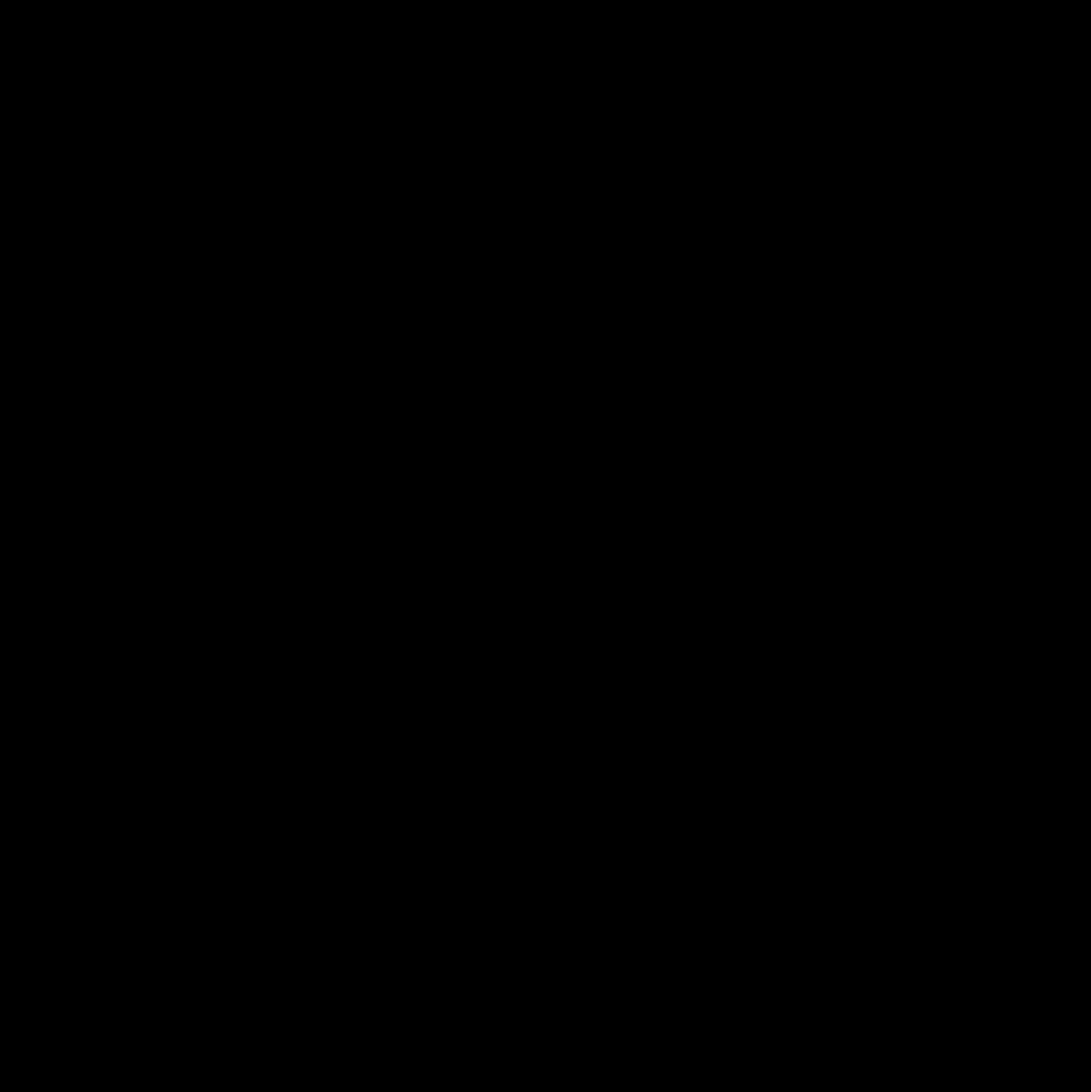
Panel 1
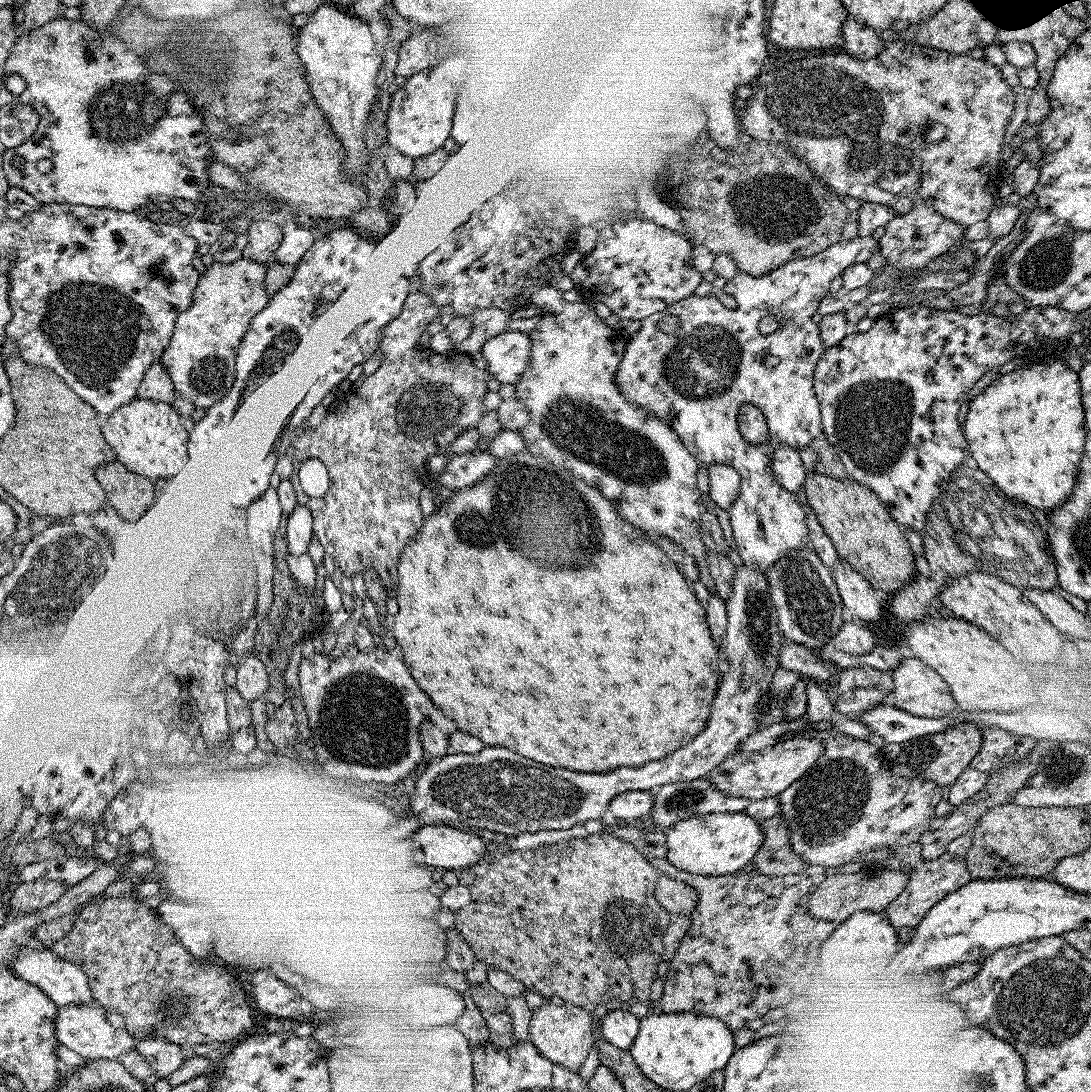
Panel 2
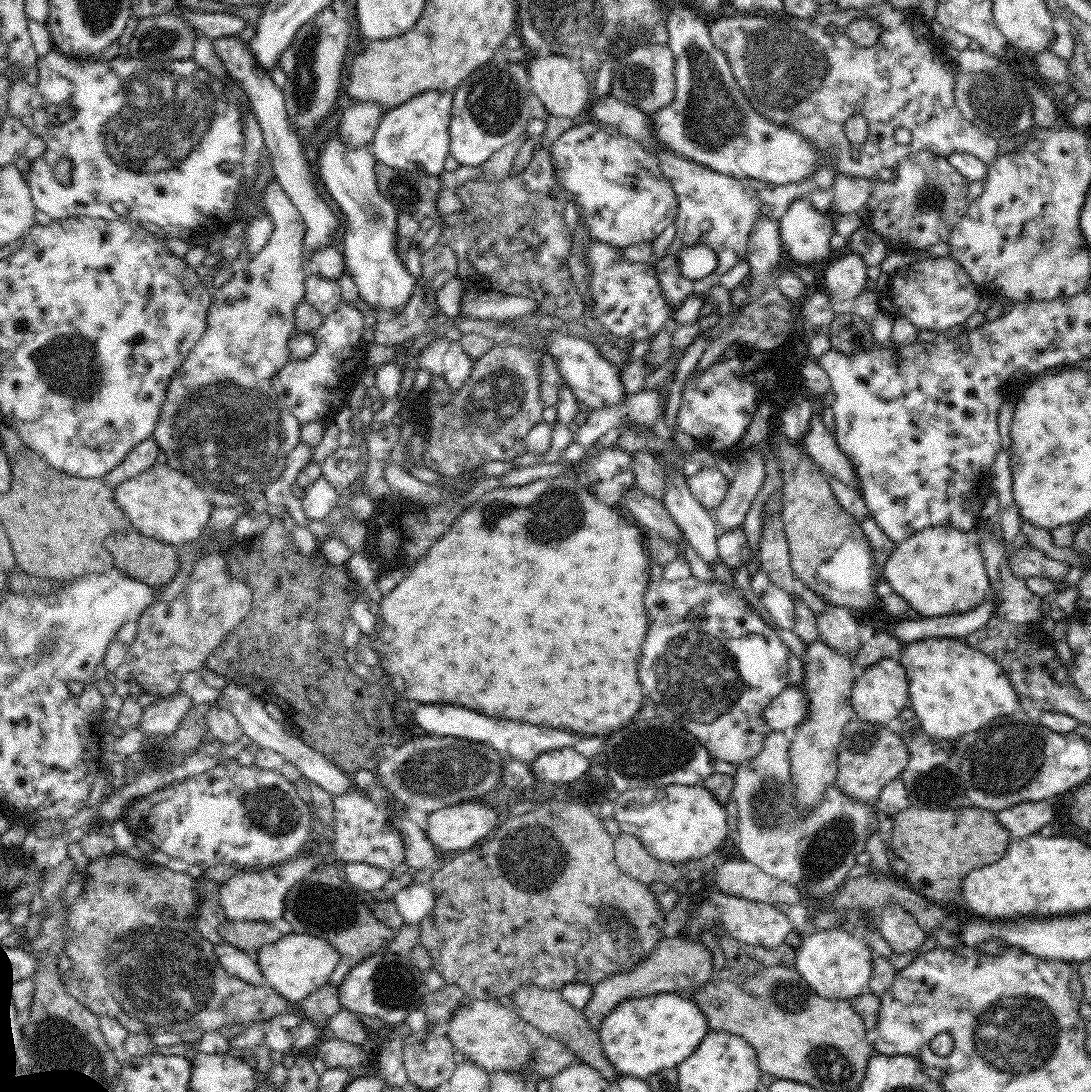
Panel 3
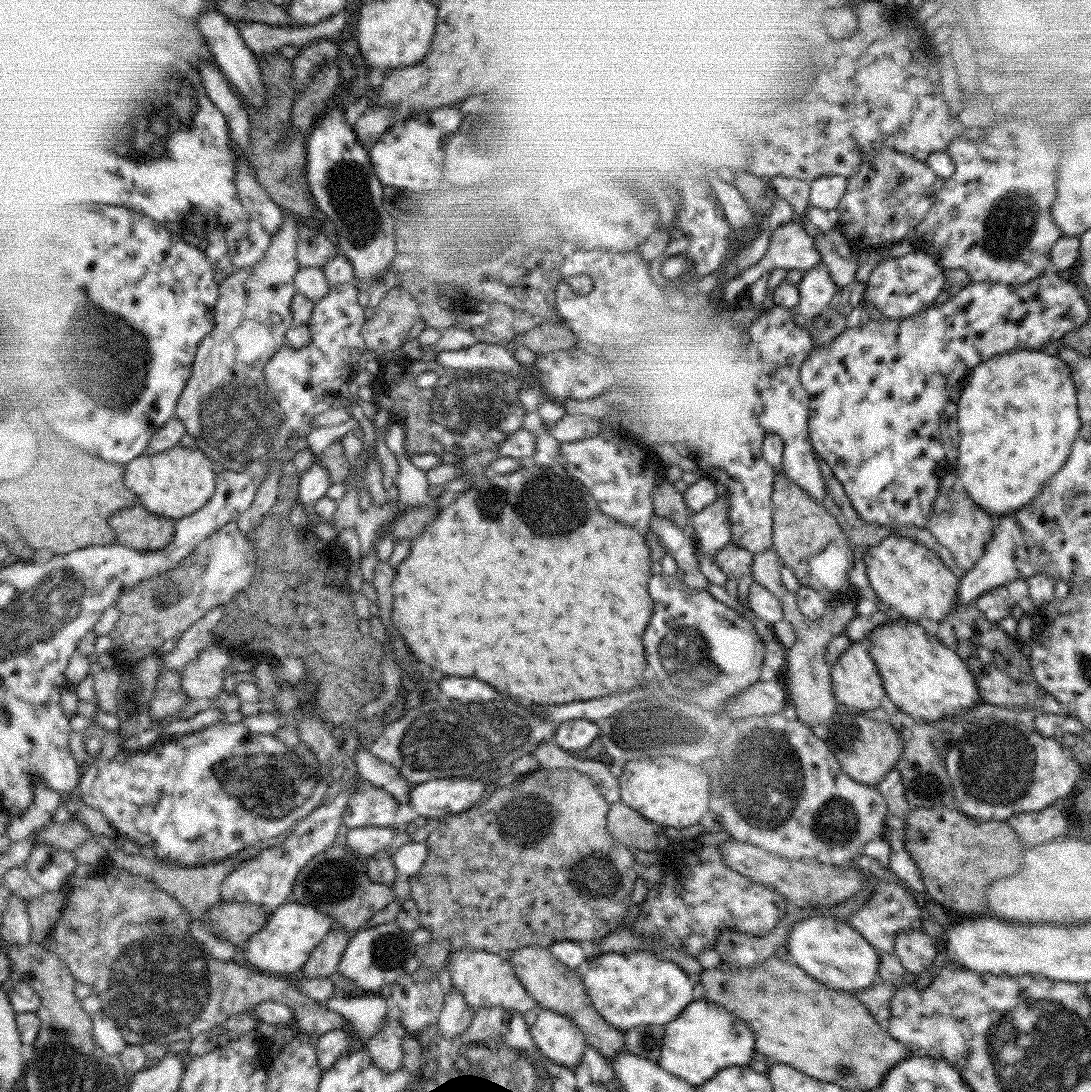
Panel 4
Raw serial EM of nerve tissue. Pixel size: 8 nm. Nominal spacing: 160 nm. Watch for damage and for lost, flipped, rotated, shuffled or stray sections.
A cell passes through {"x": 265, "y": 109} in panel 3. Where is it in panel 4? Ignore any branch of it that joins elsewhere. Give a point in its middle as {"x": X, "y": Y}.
{"x": 238, "y": 62}

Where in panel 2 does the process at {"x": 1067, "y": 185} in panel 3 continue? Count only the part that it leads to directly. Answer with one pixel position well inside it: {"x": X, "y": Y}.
{"x": 1059, "y": 266}

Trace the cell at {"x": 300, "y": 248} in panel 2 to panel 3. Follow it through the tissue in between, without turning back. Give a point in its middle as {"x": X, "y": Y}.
{"x": 325, "y": 294}

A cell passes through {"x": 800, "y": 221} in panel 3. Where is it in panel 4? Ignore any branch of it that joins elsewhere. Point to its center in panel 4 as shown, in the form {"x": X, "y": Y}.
{"x": 792, "y": 245}

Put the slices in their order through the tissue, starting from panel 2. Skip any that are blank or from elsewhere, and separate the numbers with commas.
2, 4, 3

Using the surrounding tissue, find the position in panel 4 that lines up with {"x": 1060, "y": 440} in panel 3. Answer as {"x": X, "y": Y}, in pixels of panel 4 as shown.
{"x": 1004, "y": 430}

